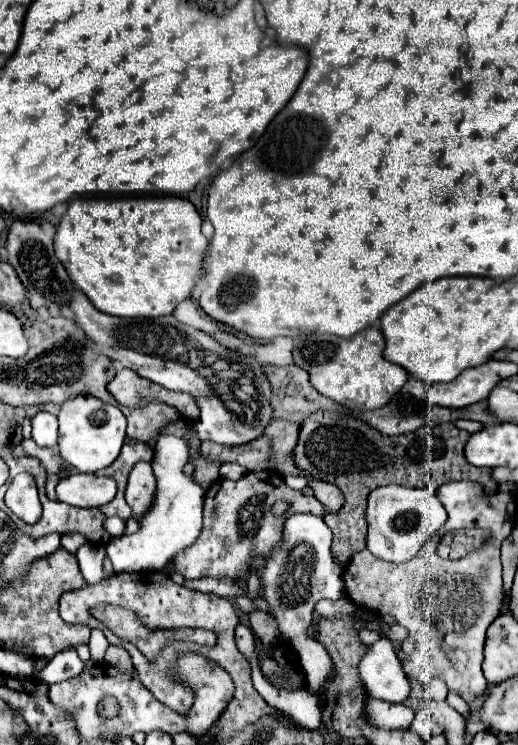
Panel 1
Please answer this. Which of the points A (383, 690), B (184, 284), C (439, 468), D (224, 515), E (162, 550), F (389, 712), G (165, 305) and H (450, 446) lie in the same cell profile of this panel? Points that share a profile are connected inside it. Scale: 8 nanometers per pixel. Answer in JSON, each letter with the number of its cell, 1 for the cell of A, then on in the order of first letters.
{"A":1,"B":2,"C":3,"D":4,"E":5,"F":6,"G":2,"H":3}

